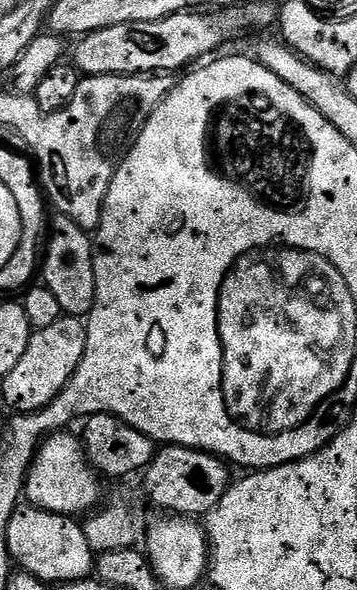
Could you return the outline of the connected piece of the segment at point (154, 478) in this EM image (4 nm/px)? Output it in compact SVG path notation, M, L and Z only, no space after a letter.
M164 444L157 449L155 456L147 470L143 471L144 486L148 489L148 498L156 506L161 506L161 511L172 516L206 516L226 496L228 487L232 485L233 475L228 475L229 463L224 459L216 457L215 454L207 454L204 450L195 450L185 446L174 446Z

